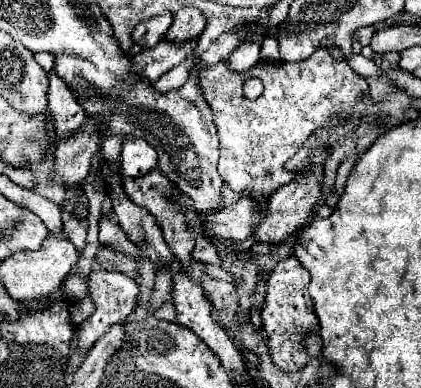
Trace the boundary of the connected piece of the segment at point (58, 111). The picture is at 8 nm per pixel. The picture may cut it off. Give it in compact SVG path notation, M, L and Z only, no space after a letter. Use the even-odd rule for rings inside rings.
M55 68L49 72L49 110L55 116L57 136L69 136L83 122L85 110L79 106L73 90L55 74Z

